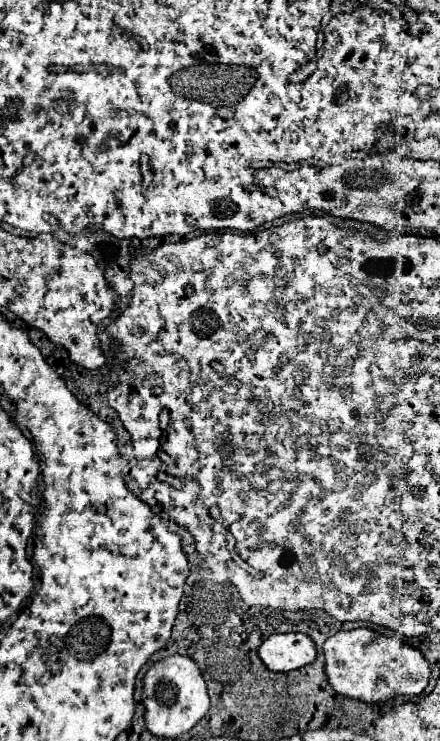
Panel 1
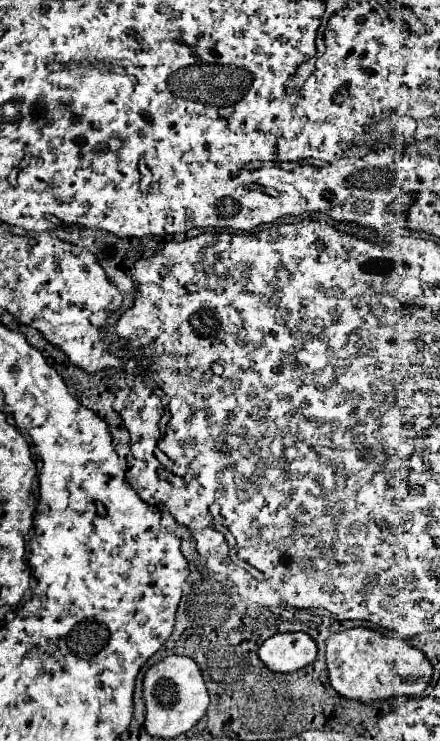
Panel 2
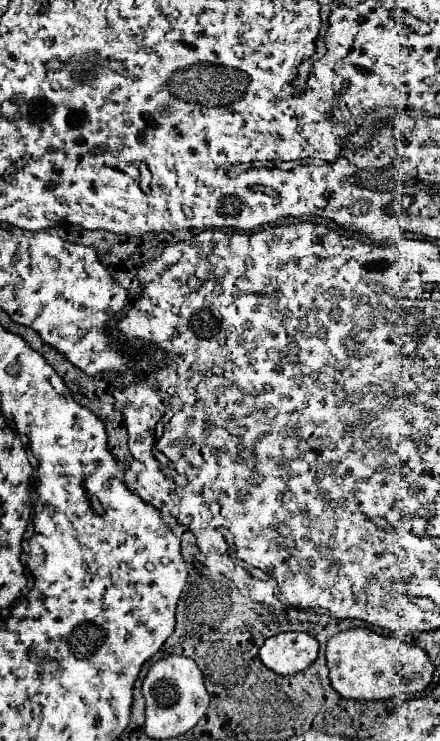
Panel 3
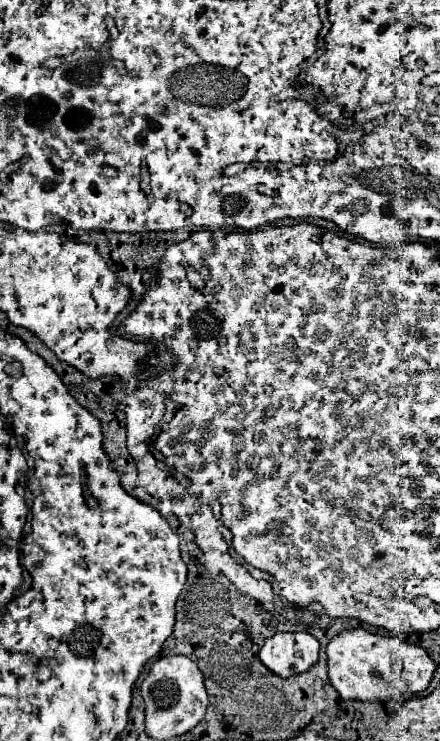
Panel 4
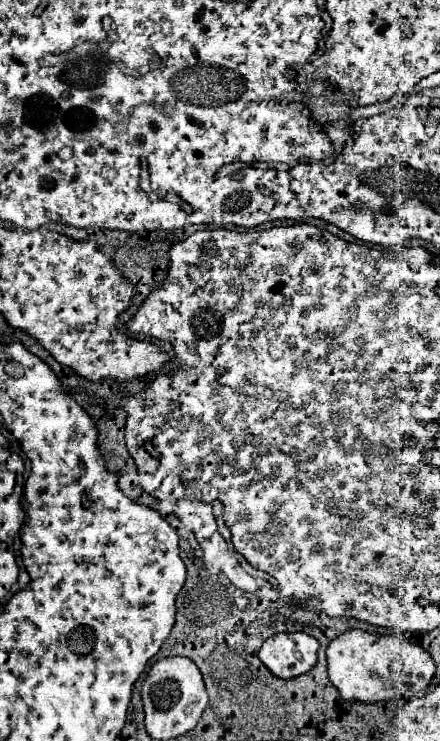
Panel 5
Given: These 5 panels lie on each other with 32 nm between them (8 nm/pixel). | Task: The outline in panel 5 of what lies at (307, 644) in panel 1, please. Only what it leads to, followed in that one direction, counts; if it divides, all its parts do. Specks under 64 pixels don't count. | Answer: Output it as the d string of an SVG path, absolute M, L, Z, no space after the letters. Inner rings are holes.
M304 632L274 634L264 640L258 658L274 676L290 680L314 668L318 646L320 644Z

